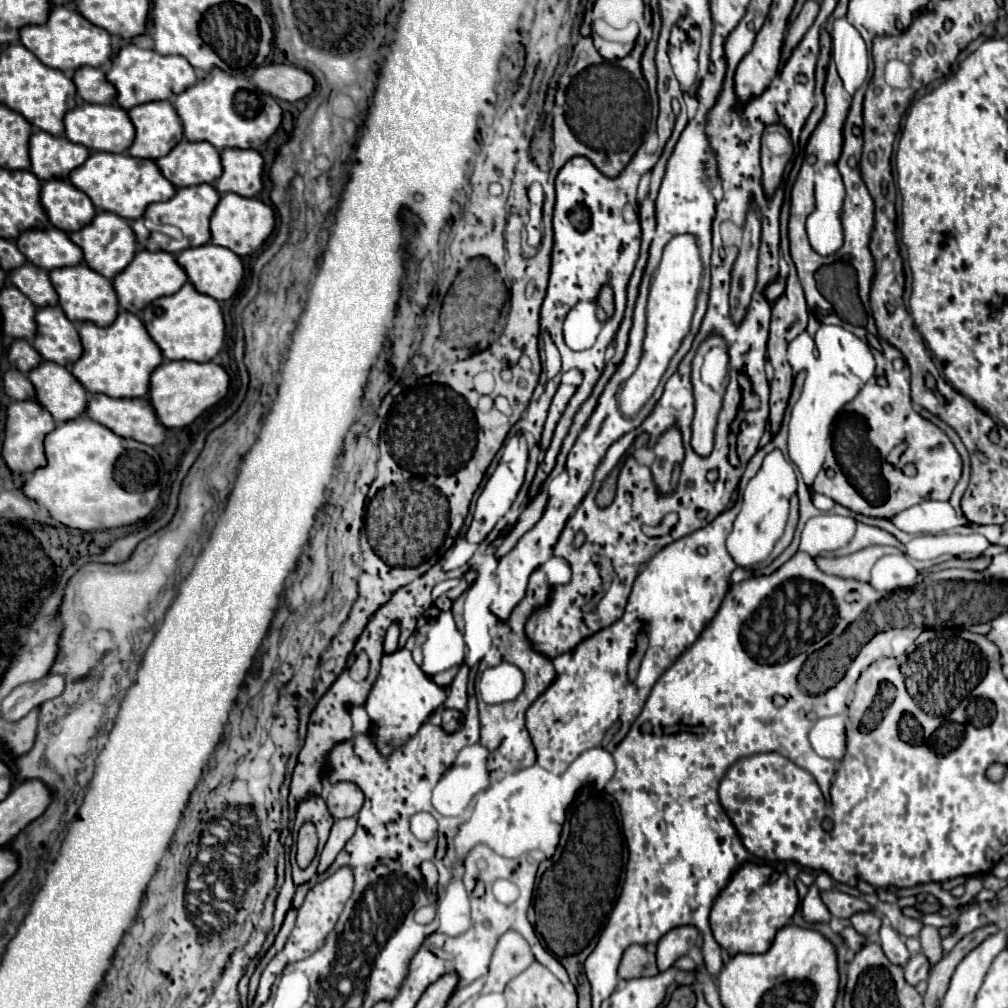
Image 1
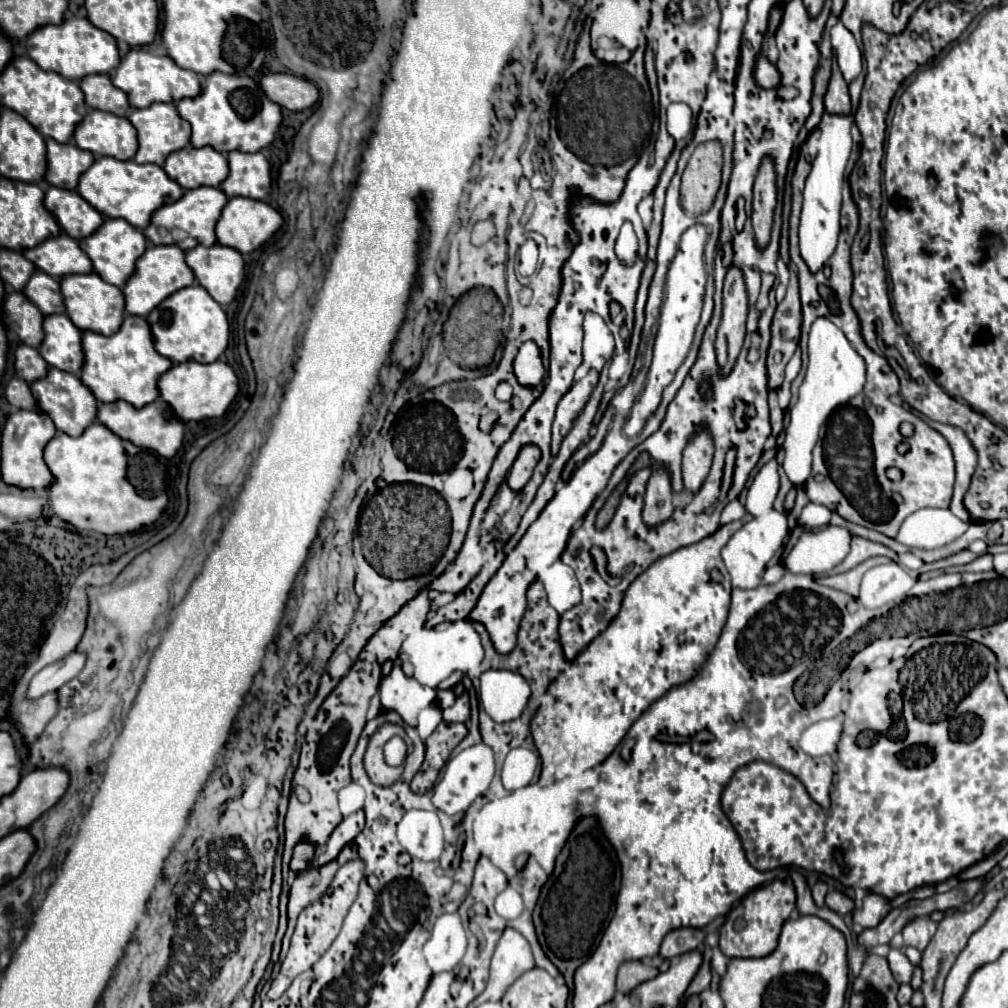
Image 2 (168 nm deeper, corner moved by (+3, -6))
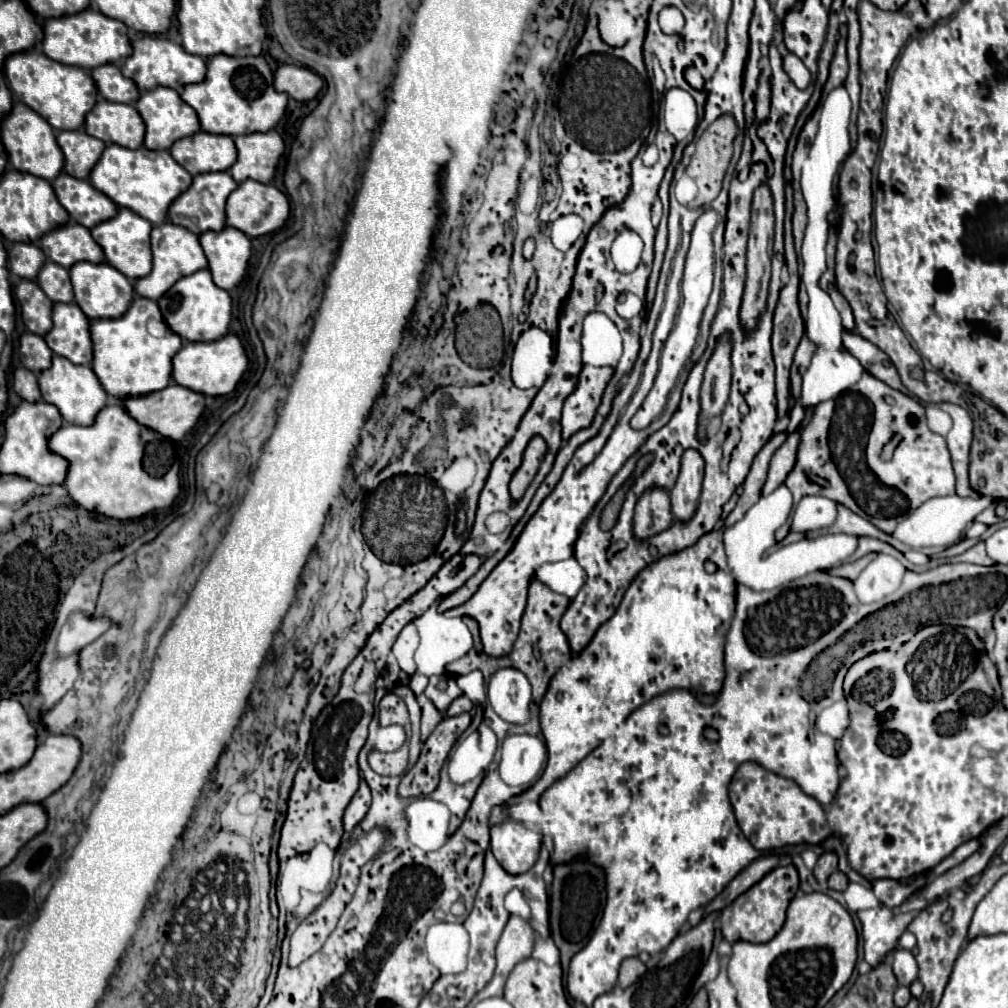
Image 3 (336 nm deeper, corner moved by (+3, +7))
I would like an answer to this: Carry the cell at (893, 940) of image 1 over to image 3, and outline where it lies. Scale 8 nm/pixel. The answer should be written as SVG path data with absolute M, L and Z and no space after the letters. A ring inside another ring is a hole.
M903 949L893 951L893 957L895 957L895 961L893 961L893 973L895 973L899 985L909 987L917 979L917 971L919 971L915 957L909 951L903 951Z

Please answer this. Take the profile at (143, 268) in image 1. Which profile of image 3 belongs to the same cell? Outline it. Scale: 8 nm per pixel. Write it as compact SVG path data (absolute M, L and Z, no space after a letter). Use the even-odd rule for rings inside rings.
M171 221L153 227L151 249L153 249L153 271L147 277L135 281L135 291L141 297L149 297L153 301L157 301L167 289L171 289L177 279L207 267L207 257L201 249L199 235L189 233L189 229L181 229L181 225L173 225Z

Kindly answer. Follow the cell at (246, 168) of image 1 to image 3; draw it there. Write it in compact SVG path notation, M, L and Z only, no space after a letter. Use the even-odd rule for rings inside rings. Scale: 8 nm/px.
M271 129L267 133L249 133L233 137L239 157L229 169L231 177L241 183L253 179L259 183L271 183L279 157L285 151L281 135Z

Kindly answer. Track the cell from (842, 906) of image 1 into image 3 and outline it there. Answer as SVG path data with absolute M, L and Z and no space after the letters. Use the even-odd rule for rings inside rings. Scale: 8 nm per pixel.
M835 871L831 877L829 877L829 887L835 889L835 891L845 891L849 885L849 879L845 877L845 873L841 871Z

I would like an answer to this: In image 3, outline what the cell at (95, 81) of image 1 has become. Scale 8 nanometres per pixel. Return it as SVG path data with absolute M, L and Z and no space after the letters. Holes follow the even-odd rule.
M107 63L107 65L95 67L91 71L91 77L95 79L99 93L109 101L133 105L137 101L137 97L141 95L135 81L129 81L127 77L123 77L123 73L117 65Z

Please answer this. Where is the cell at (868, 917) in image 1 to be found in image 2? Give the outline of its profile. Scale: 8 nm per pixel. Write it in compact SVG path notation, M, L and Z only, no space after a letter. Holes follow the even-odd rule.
M867 894L863 900L863 908L853 912L853 924L861 928L873 928L885 918L885 914L891 910L889 900L879 894Z

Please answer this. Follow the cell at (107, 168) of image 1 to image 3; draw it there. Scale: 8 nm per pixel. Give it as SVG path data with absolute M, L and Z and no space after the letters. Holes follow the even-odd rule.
M107 145L101 159L89 175L93 187L113 199L119 207L127 207L147 221L159 225L167 219L169 205L193 183L193 177L177 165L169 151L151 151L151 149L127 149L121 145Z

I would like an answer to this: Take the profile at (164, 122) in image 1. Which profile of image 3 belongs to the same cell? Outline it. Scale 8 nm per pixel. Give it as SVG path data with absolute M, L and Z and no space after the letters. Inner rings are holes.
M157 87L151 91L145 91L139 101L135 103L135 109L139 111L139 115L145 121L145 147L147 149L169 149L177 139L189 137L197 131L201 131L199 125L199 117L195 113L195 109L191 105L187 105L177 91L169 89L169 87Z

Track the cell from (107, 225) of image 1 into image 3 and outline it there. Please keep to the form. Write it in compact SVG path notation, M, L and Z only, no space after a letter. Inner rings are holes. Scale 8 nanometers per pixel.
M119 209L119 213L109 219L99 223L97 227L91 229L93 239L103 247L107 263L119 269L125 277L129 279L143 279L151 273L151 247L149 247L149 233L151 233L151 223L143 219L141 215L133 213L131 209Z

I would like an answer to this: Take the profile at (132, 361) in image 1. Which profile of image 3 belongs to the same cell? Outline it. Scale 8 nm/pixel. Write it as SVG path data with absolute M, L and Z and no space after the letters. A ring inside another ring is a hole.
M135 297L127 313L119 319L97 319L91 323L91 339L93 339L93 371L99 377L103 389L115 397L115 399L129 399L129 397L141 397L159 389L165 389L171 383L171 359L173 355L181 349L183 341L177 337L168 327L167 333L161 339L155 339L147 330L147 325L165 319L157 307L155 301L145 299L145 297Z

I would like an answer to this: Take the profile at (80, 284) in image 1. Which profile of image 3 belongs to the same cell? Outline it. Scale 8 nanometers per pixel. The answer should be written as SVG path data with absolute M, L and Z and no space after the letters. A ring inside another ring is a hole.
M81 261L69 269L69 275L71 275L73 291L75 291L75 301L89 319L101 319L101 317L117 319L125 313L125 309L133 301L133 295L135 295L133 283L123 273L119 273L115 267L107 263Z

